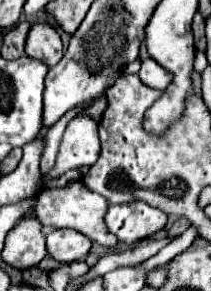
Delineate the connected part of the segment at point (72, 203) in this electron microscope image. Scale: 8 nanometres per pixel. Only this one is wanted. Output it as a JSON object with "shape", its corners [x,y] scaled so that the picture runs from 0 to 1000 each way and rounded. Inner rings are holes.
{"shape":[[[365,622],[365,629],[336,629],[336,643],[299,643],[299,656],[213,649],[185,670],[185,691],[166,704],[166,746],[194,759],[194,773],[213,773],[213,787],[327,780],[327,787],[355,787],[355,794],[412,808],[431,828],[526,856],[555,842],[555,821],[498,780],[507,711],[517,711],[517,698],[507,698],[507,684],[488,684],[488,670],[422,656],[393,622]]]}

